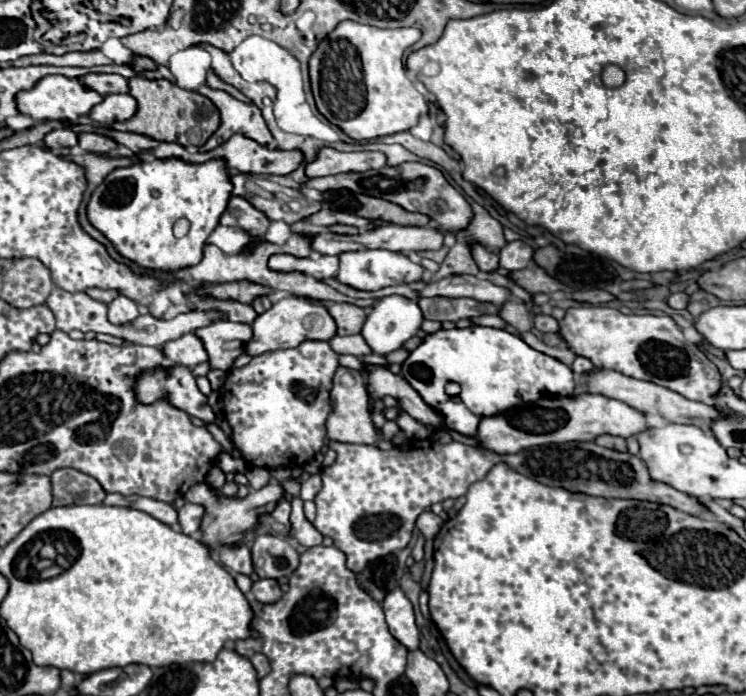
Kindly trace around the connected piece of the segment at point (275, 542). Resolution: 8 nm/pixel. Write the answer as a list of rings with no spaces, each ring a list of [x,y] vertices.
[[[260,534],[252,548],[252,564],[254,572],[260,578],[280,578],[290,576],[298,568],[298,552],[290,546],[286,538],[278,538],[274,534]]]

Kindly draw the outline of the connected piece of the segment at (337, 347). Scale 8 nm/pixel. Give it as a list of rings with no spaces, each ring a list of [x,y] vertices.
[[[356,334],[356,336],[334,336],[330,338],[330,346],[336,354],[354,354],[358,358],[372,354],[370,346],[366,344],[366,340]]]

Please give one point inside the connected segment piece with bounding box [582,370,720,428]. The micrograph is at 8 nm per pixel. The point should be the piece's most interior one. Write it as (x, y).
(649, 398)

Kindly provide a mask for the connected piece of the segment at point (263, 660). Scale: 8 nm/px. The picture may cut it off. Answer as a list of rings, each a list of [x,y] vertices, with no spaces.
[[[254,654],[254,656],[250,658],[250,662],[254,664],[254,668],[256,668],[256,672],[258,672],[258,678],[264,678],[264,676],[270,672],[270,662],[268,662],[268,658],[266,658],[264,654]]]

